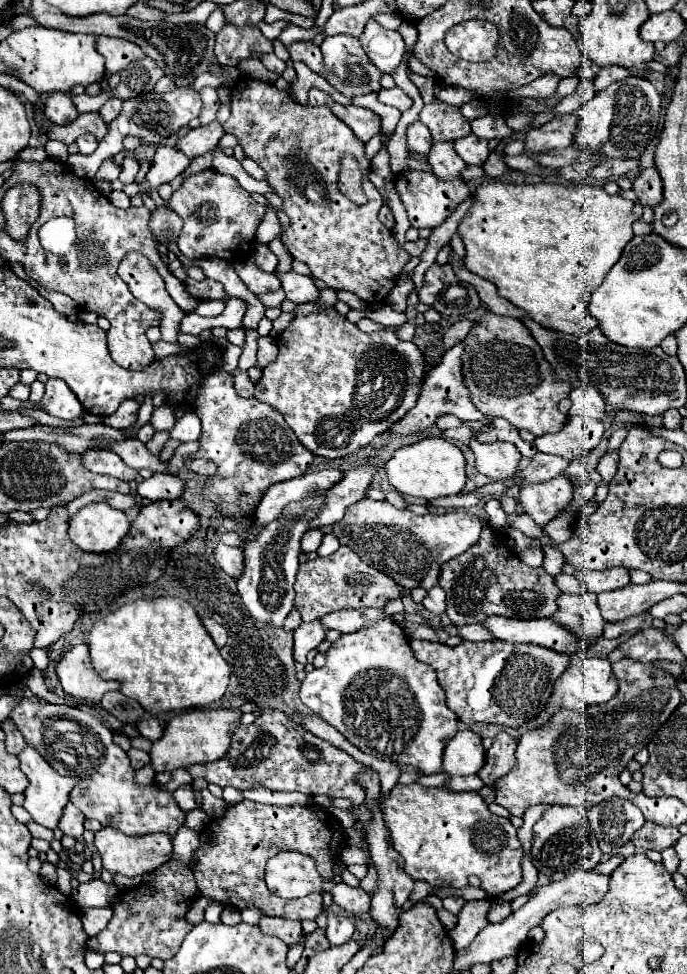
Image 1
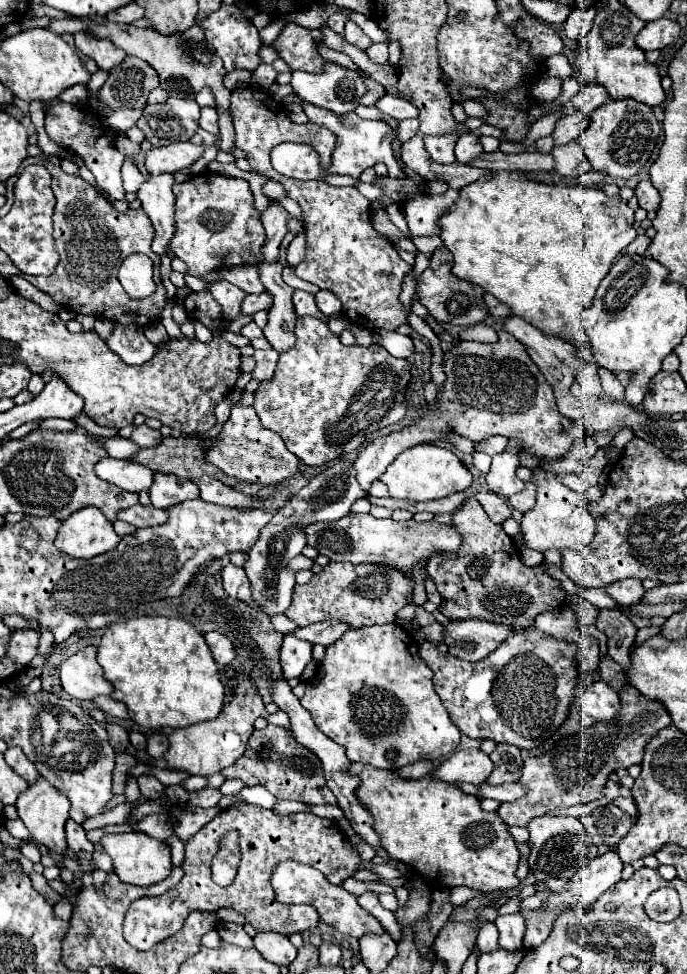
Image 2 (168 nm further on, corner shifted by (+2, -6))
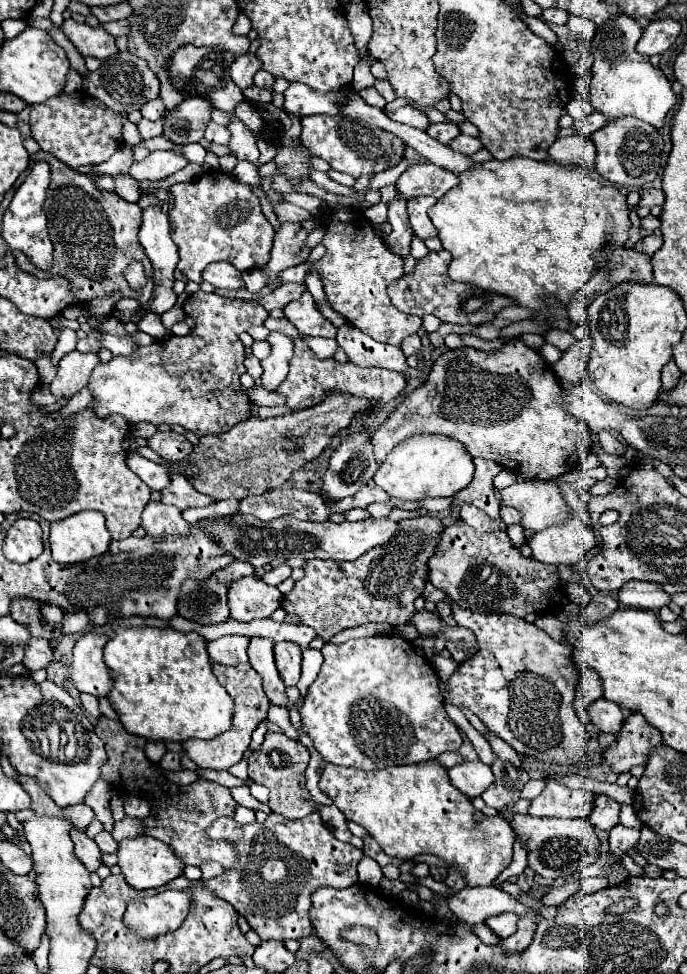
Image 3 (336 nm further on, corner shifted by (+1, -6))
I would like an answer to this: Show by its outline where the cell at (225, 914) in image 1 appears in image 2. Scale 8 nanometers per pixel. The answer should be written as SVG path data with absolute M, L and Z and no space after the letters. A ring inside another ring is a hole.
M219 923L217 925L217 933L223 941L227 943L235 943L239 947L253 947L253 939L247 935L247 931L237 925L237 923Z

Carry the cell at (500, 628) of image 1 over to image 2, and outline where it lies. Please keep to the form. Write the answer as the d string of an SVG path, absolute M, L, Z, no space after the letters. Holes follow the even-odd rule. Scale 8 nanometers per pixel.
M481 619L449 621L445 629L447 629L445 643L449 645L449 653L467 661L479 661L487 657L501 645L501 641L515 633L515 629L509 625L489 623Z

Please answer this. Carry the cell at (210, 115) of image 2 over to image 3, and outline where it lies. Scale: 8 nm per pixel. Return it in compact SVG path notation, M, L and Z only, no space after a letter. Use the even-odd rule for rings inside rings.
M210 121L208 123L208 127L206 127L206 135L204 135L210 143L218 143L218 145L228 145L228 137L230 137L230 133L228 133L228 129L226 127L222 127L222 125L216 125L214 121Z

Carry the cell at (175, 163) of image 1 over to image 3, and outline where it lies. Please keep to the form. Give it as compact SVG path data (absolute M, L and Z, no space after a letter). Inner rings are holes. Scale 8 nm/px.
M148 207L142 215L142 227L140 227L140 233L138 233L138 239L140 239L140 245L144 247L144 253L146 257L150 259L152 263L152 279L154 279L154 289L152 289L152 301L148 301L148 305L144 307L146 311L152 311L156 315L162 315L166 311L170 311L176 303L176 293L172 289L174 285L174 269L176 269L176 263L178 263L178 249L176 249L176 243L172 241L170 237L170 225L168 225L168 217L162 213L160 207Z

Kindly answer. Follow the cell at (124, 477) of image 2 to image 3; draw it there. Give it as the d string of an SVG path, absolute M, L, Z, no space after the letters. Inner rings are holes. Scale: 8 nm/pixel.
M130 453L126 463L152 491L162 491L164 487L168 487L170 473L162 465L158 465L154 461L148 461L138 453Z

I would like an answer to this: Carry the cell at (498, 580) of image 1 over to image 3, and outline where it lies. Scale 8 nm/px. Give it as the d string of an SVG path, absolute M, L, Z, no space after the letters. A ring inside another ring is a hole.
M458 521L444 529L442 539L438 543L436 555L430 559L430 583L450 595L454 603L458 603L462 609L474 611L474 613L510 613L516 617L524 617L528 613L544 615L550 609L560 605L562 589L560 589L560 575L556 565L546 565L542 561L536 561L534 557L522 557L520 549L516 549L510 543L510 537L504 531L496 533L478 533L472 527L468 527L464 521Z

